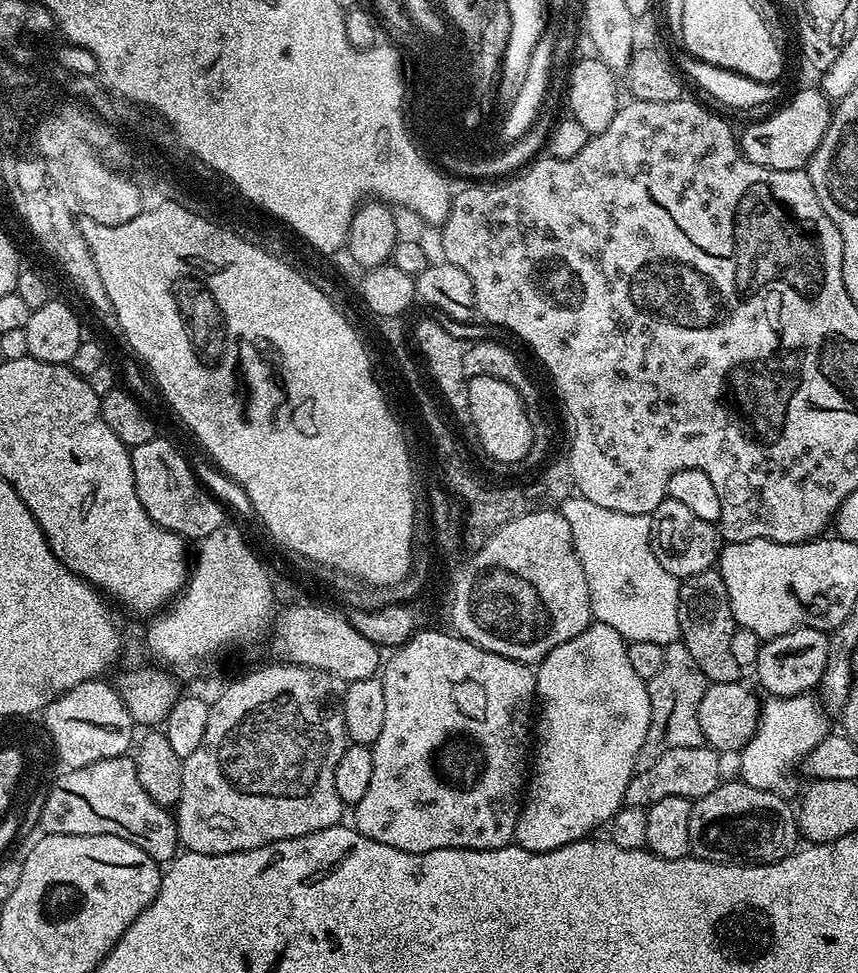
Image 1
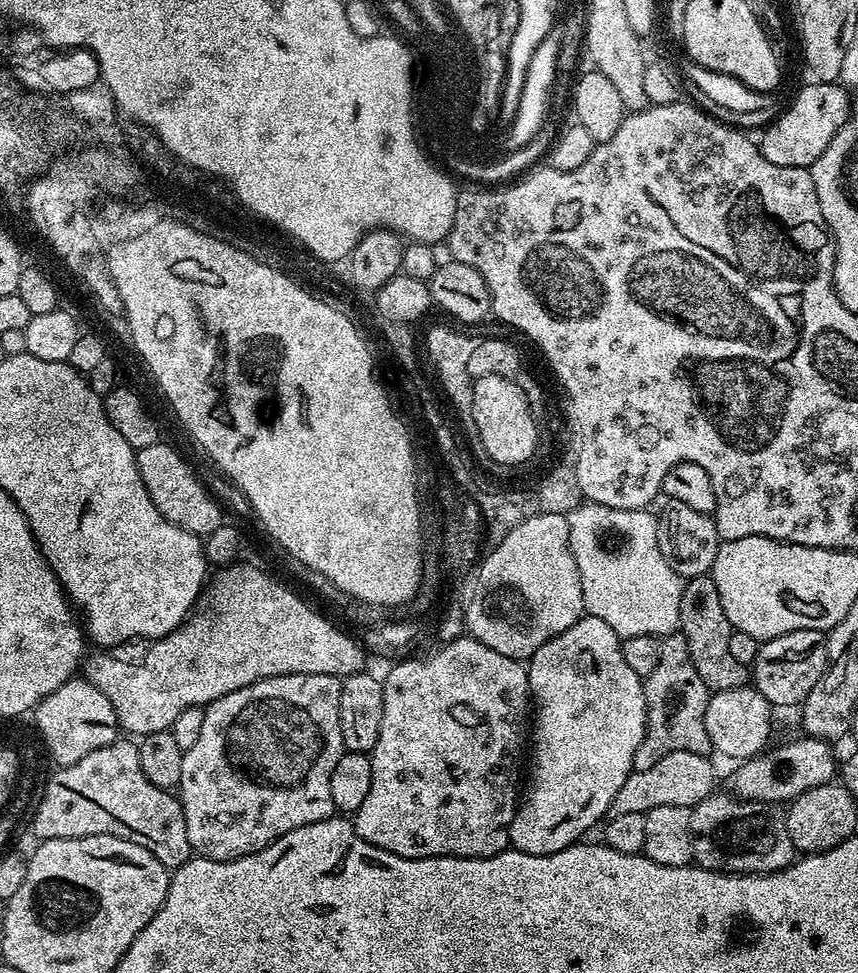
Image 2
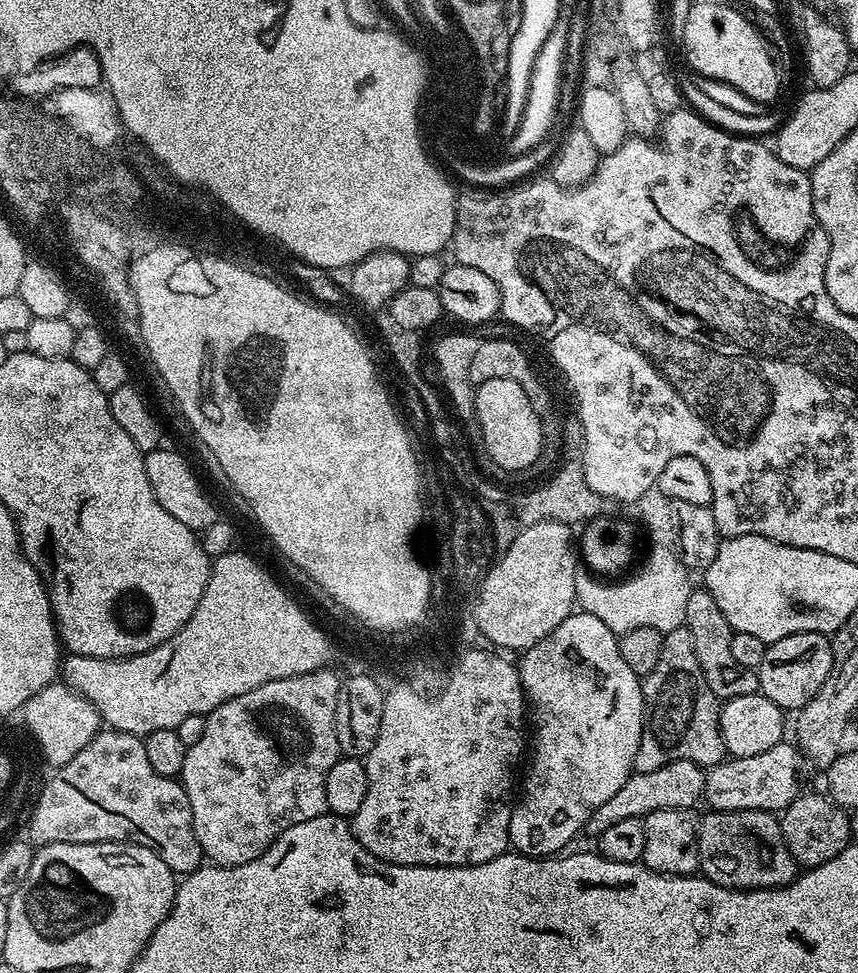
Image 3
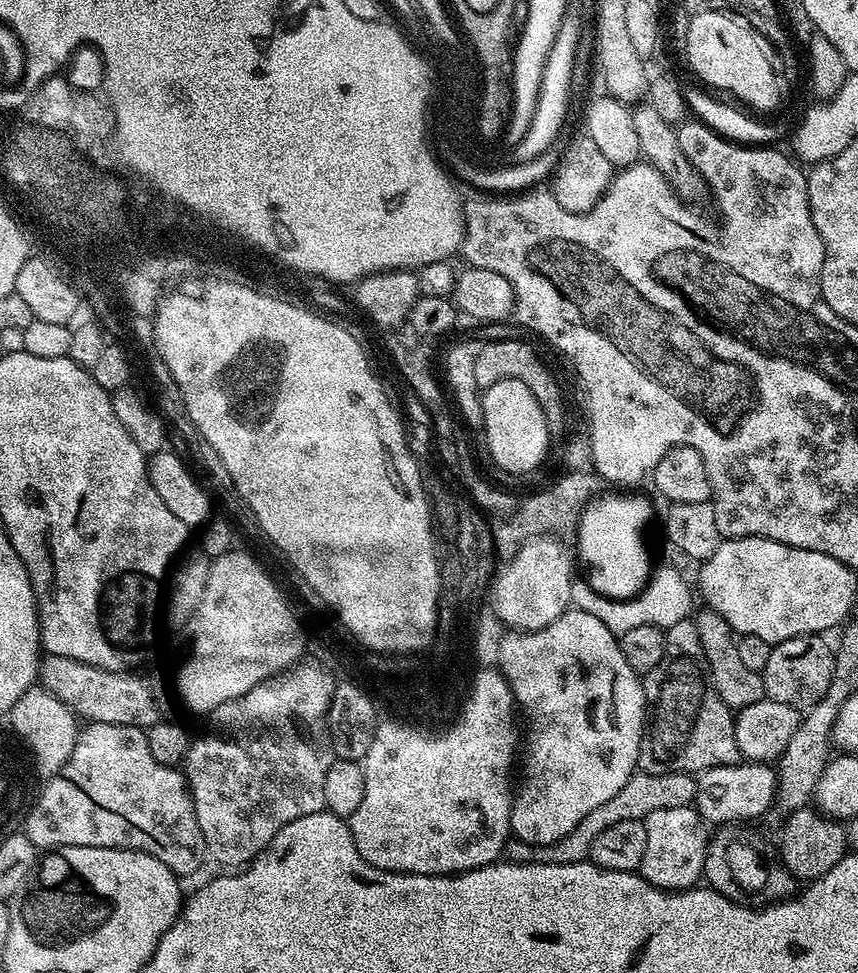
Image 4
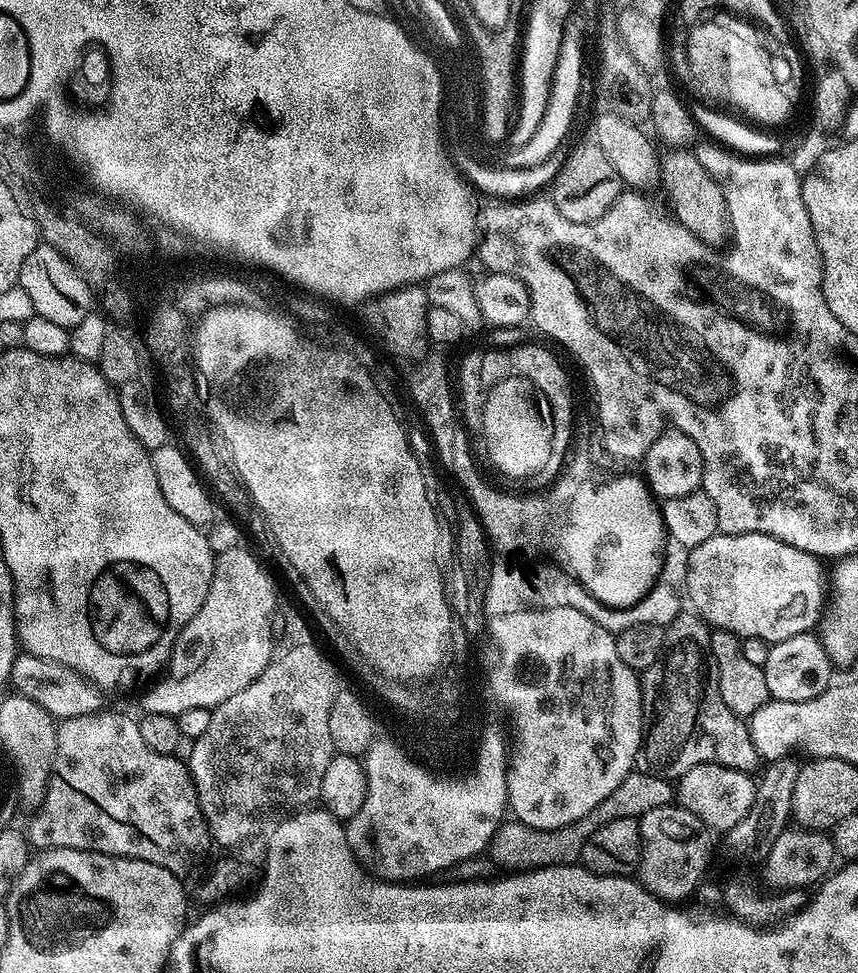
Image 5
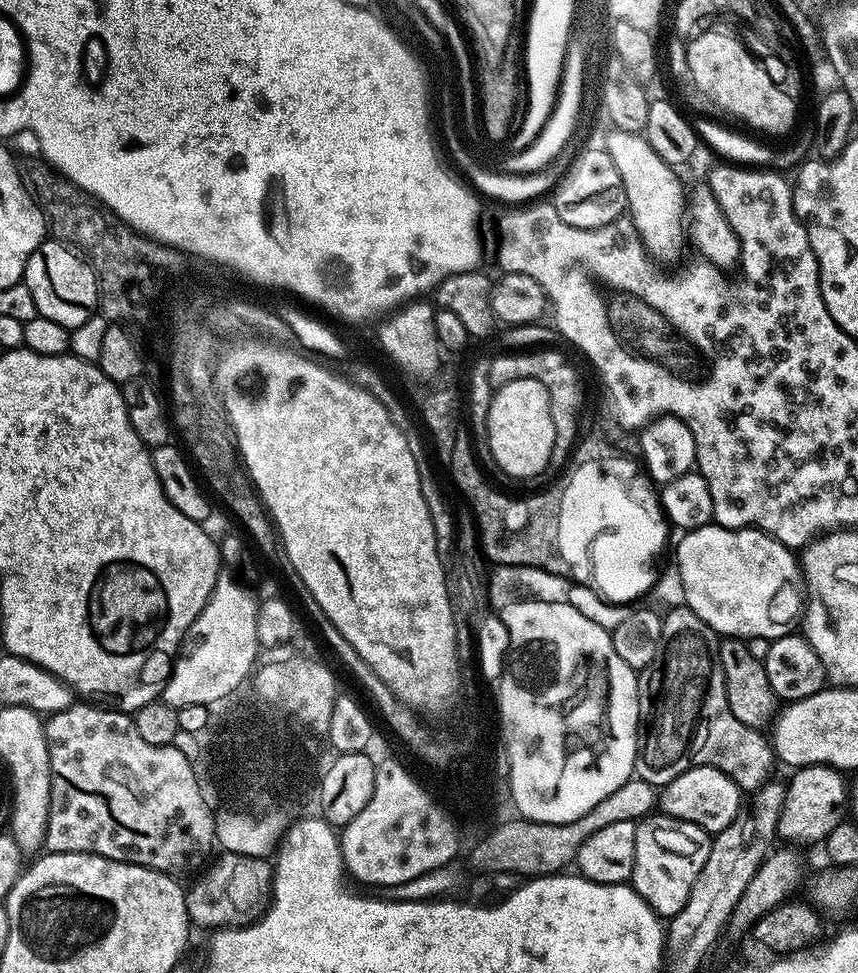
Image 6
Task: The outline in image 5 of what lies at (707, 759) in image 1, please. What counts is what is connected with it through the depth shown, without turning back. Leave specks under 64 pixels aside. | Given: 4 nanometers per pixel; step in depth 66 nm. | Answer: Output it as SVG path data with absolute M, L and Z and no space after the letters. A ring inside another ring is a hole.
M633 770L618 782L618 786L602 802L594 804L582 818L565 824L562 828L554 830L538 830L528 828L519 822L505 822L494 834L491 844L488 846L487 855L500 870L512 872L533 872L535 868L566 868L575 865L584 855L586 842L590 842L590 834L606 822L614 822L614 818L637 818L647 814L650 810L658 810L662 806L673 803L673 781L663 780L661 776L652 776L649 772Z

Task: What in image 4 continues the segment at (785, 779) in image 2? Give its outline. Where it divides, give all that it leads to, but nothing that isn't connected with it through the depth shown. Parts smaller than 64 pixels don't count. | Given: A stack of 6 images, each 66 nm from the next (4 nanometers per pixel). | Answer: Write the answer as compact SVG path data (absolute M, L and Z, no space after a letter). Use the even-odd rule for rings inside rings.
M741 762L708 768L695 777L694 807L709 825L752 822L768 807L773 807L776 795L776 768L768 762Z

